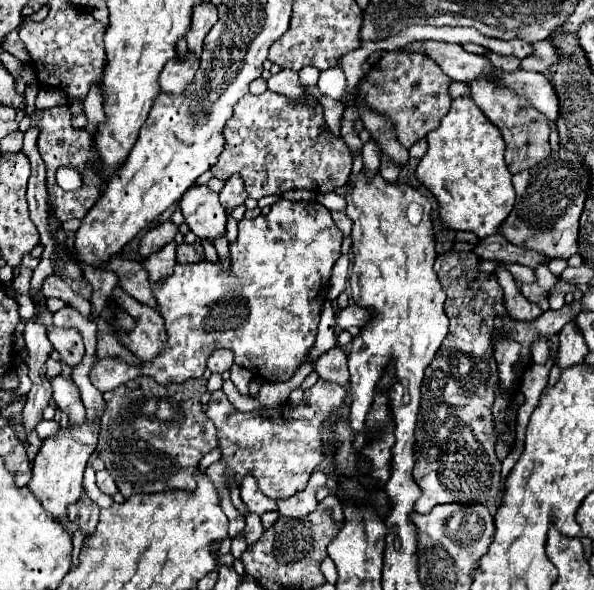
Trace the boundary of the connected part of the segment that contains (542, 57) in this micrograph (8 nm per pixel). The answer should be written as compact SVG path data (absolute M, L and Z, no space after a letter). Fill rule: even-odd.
M550 40L544 42L536 42L534 46L534 54L524 58L522 62L522 70L532 70L532 72L548 72L548 68L552 68L552 64L556 60L560 60L560 52L556 52L556 48L552 48Z

